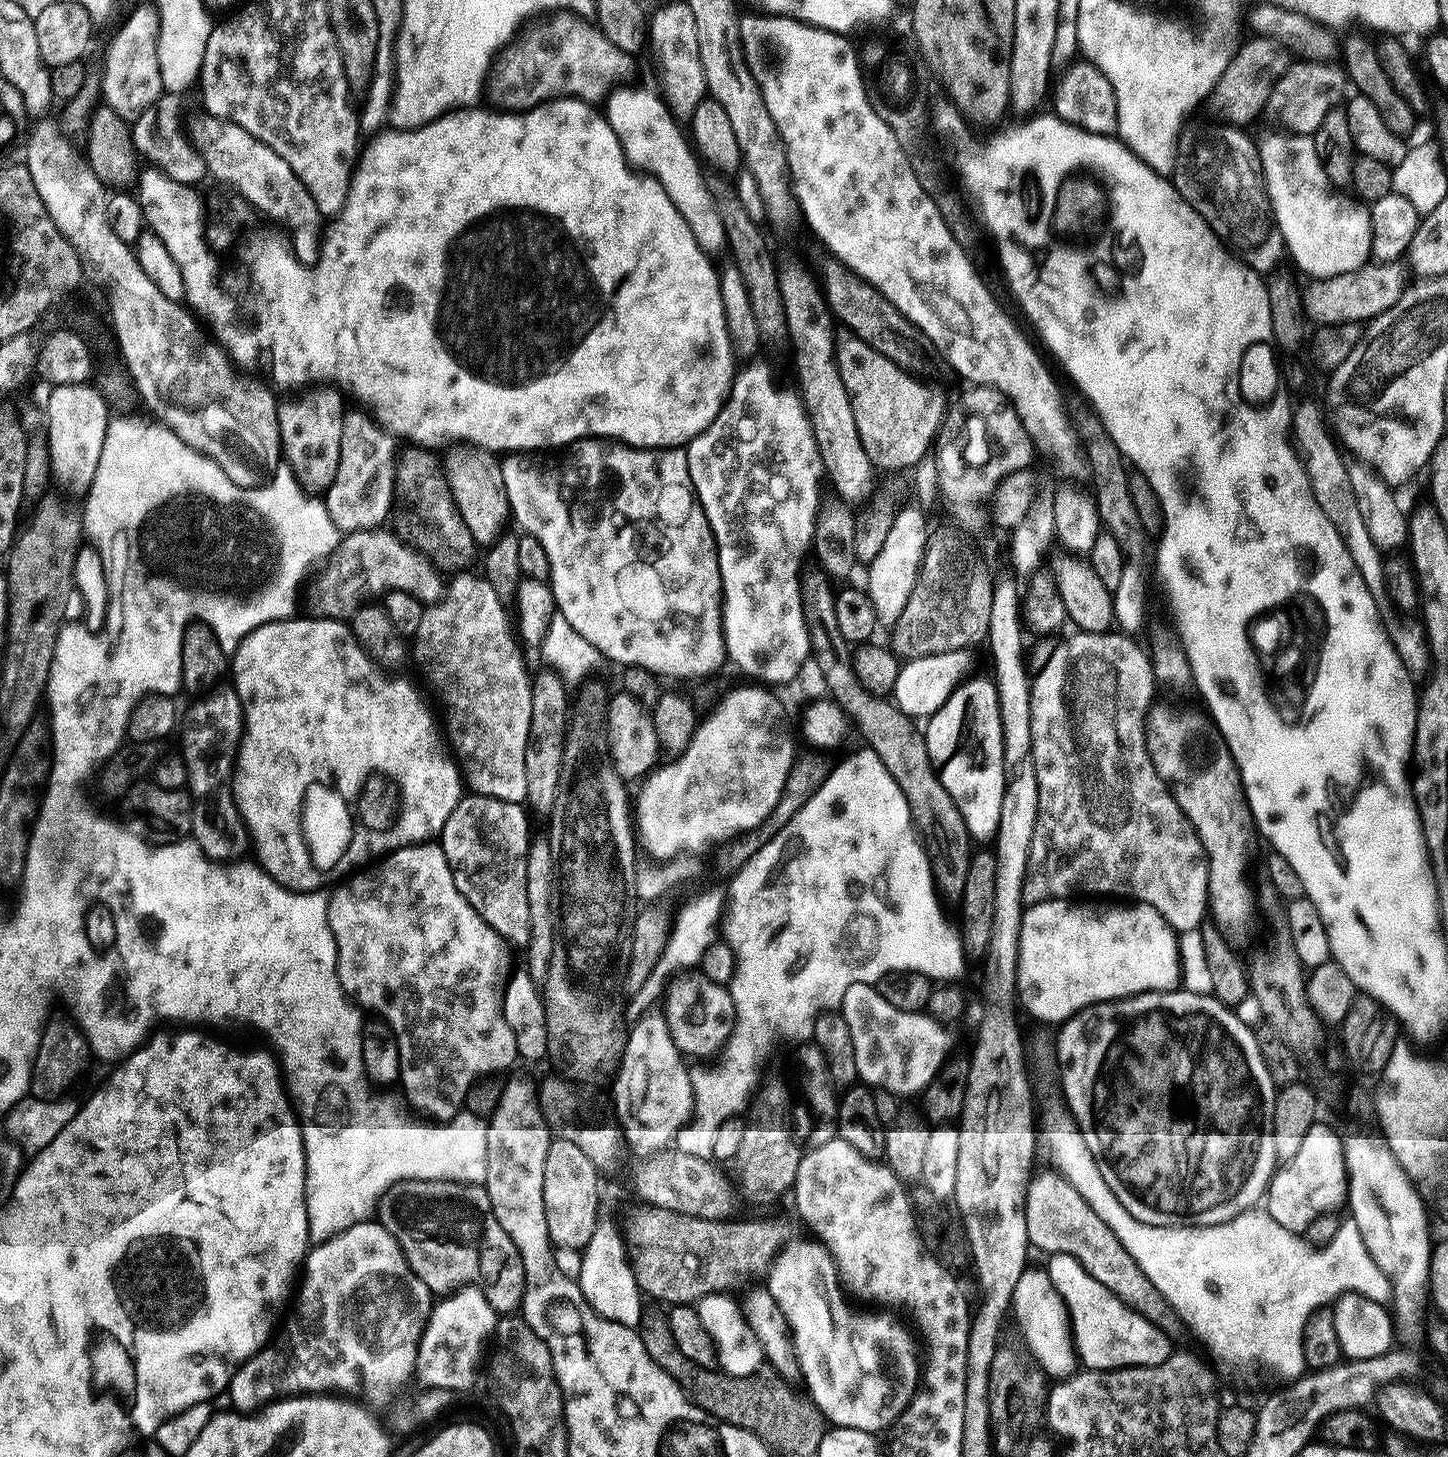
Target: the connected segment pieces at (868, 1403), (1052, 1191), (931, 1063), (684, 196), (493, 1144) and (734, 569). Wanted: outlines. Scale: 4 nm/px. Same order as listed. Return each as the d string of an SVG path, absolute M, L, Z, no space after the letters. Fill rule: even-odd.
M789 1242L781 1249L766 1278L766 1290L772 1295L774 1302L778 1302L788 1323L792 1345L796 1347L796 1360L800 1364L802 1384L808 1387L807 1395L812 1403L818 1405L821 1417L829 1425L880 1434L883 1428L888 1428L901 1419L921 1387L922 1360L916 1357L916 1340L912 1337L911 1330L898 1317L891 1316L888 1312L855 1312L844 1297L845 1289L831 1252L819 1242L796 1243ZM852 1360L870 1360L870 1374L878 1374L884 1386L874 1388L876 1382L870 1382L870 1388L864 1386L864 1392L860 1392L856 1400L856 1374L852 1374L856 1372L856 1366Z
M1055 1170L1047 1171L1040 1173L1037 1171L1031 1177L1025 1194L1026 1230L1028 1231L1029 1245L1033 1249L1041 1248L1042 1251L1048 1252L1047 1254L1066 1254L1070 1258L1074 1258L1087 1270L1090 1278L1102 1282L1102 1286L1106 1286L1106 1290L1113 1292L1123 1304L1130 1306L1138 1314L1142 1314L1163 1332L1175 1333L1175 1328L1181 1327L1179 1316L1170 1306L1170 1302L1166 1302L1164 1295L1156 1289L1154 1282L1150 1282L1150 1278L1146 1278L1146 1274L1142 1274L1142 1266L1138 1266L1138 1262L1134 1262L1134 1258L1130 1258L1126 1246L1122 1246L1122 1242L1118 1242L1114 1230L1110 1230L1110 1226L1106 1226L1106 1222L1102 1222L1102 1218L1098 1218L1098 1214L1094 1214L1094 1210L1090 1210L1086 1198L1082 1198L1082 1194L1078 1194L1078 1190L1074 1190L1074 1186L1070 1186L1070 1182L1065 1176L1061 1176Z
M855 984L846 990L842 1011L846 1026L850 1026L850 1039L854 1042L854 1062L858 1062L857 1077L873 1089L881 1088L892 1096L912 1096L923 1093L928 1085L941 1075L940 1067L952 1052L952 1036L945 1025L924 1012L907 1012L890 1006L886 998L871 984Z
M624 86L613 87L608 92L606 119L616 137L620 139L625 158L628 159L633 169L653 176L660 183L662 190L666 190L670 202L674 202L678 214L682 214L682 218L686 218L686 226L690 226L690 234L694 234L698 246L709 254L715 254L720 246L722 248L725 245L724 227L722 226L722 218L718 218L718 206L714 206L714 198L710 198L710 190L704 181L706 172L705 169L700 169L701 161L698 159L693 145L686 139L685 133L684 136L680 133L680 128L676 125L678 123L677 117L673 115L671 109L657 93L655 96L648 88L622 87Z
M512 1080L501 1090L496 1109L486 1120L484 1180L493 1214L512 1238L522 1260L525 1282L520 1312L532 1329L536 1324L556 1319L559 1312L577 1310L580 1320L584 1320L588 1309L579 1283L573 1277L562 1274L554 1262L554 1246L549 1238L542 1197L546 1150L550 1150L554 1132L543 1118L537 1091L537 1087L528 1080Z
M752 360L748 365L741 367L733 375L732 388L728 391L728 399L725 400L720 412L710 422L710 426L702 434L698 434L693 440L688 441L686 451L688 454L688 473L692 479L692 491L696 494L696 502L706 514L708 525L712 531L712 537L716 539L716 553L718 554L718 566L720 567L720 591L722 593L722 623L724 626L724 651L730 664L733 664L740 672L753 676L753 681L763 682L768 686L783 686L799 677L803 666L809 663L812 651L812 639L808 636L808 627L804 617L804 594L802 591L802 571L804 555L809 554L813 547L818 517L816 511L820 508L820 479L825 479L824 465L814 462L804 452L812 452L814 448L815 434L811 428L812 422L807 408L801 399L801 393L788 388L780 388L772 368L764 360Z

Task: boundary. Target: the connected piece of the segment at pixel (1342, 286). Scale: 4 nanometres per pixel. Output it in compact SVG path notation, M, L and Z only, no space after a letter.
M1369 262L1363 268L1350 270L1346 274L1316 278L1302 297L1305 313L1322 326L1340 323L1366 322L1394 306L1402 298L1406 287L1405 265L1400 262Z

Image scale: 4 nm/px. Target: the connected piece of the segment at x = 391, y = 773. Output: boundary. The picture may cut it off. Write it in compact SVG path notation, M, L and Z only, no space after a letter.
M319 618L296 619L271 620L258 626L249 636L242 638L236 653L230 657L230 672L236 675L234 687L244 708L244 738L240 741L240 752L236 756L230 791L236 809L240 811L240 820L248 827L250 844L254 856L255 852L257 856L255 859L264 872L293 892L315 892L323 889L323 884L331 885L355 873L373 858L383 858L399 848L419 846L439 837L442 826L446 826L446 818L454 814L454 806L458 806L461 796L465 795L466 784L460 766L446 743L441 725L440 728L436 725L423 694L410 681L396 676L400 674L389 674L369 658L352 636L352 629L347 623Z

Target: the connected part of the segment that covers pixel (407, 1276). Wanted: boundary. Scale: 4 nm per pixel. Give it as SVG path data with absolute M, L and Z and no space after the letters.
M365 1222L362 1224L355 1224L354 1226L350 1226L349 1228L347 1228L346 1234L342 1234L342 1235L348 1236L348 1252L344 1252L344 1254L348 1254L348 1262L346 1262L346 1264L344 1264L344 1266L348 1266L348 1268L346 1268L346 1270L332 1270L332 1268L334 1268L334 1254L342 1254L342 1252L340 1252L340 1246L338 1246L338 1248L336 1248L336 1246L334 1246L334 1242L330 1242L330 1241L326 1240L326 1246L322 1246L321 1244L317 1243L315 1245L315 1247L313 1247L311 1249L311 1251L309 1251L307 1253L306 1258L314 1258L314 1260L308 1260L312 1264L312 1266L310 1266L310 1268L312 1268L312 1270L302 1270L302 1279L299 1281L298 1291L295 1293L295 1296L294 1296L294 1303L291 1305L291 1308L293 1307L292 1313L290 1313L291 1312L291 1308L290 1308L290 1311L287 1313L287 1316L289 1315L288 1321L286 1321L287 1316L286 1316L286 1319L283 1321L283 1324L285 1323L284 1329L282 1329L283 1324L282 1324L282 1327L279 1329L279 1332L281 1331L280 1337L278 1337L279 1336L279 1332L278 1332L278 1335L275 1337L275 1339L273 1339L271 1341L270 1346L265 1346L265 1347L261 1348L259 1352L255 1352L250 1357L250 1359L248 1359L248 1361L245 1362L245 1364L241 1364L240 1367L236 1369L236 1372L232 1376L232 1383L230 1385L230 1393L232 1392L231 1407L233 1409L249 1413L253 1410L259 1409L261 1406L263 1406L277 1398L287 1397L289 1394L324 1394L324 1393L327 1393L329 1390L335 1390L337 1393L340 1393L340 1394L359 1393L360 1390L358 1389L358 1387L356 1387L356 1372L368 1372L368 1364L372 1364L372 1368L376 1368L376 1344L380 1344L380 1332L384 1332L385 1318L389 1318L390 1316L392 1316L392 1312L390 1312L389 1309L396 1308L396 1332L400 1332L400 1344L396 1344L396 1348L392 1348L392 1356L396 1356L396 1360L400 1360L400 1356L404 1356L404 1332L412 1332L412 1340L416 1341L419 1344L420 1333L423 1331L424 1326L427 1323L427 1317L428 1317L429 1312L432 1311L432 1306L434 1303L434 1296L433 1296L433 1293L430 1291L430 1289L426 1286L426 1282L422 1282L422 1278L418 1278L417 1276L414 1275L414 1273L412 1273L412 1268L406 1262L406 1258L404 1257L404 1252L398 1246L398 1242L396 1241L396 1239L394 1239L393 1236L391 1236L390 1233L387 1232L387 1230L385 1230L385 1228L383 1226L381 1226L378 1222Z

